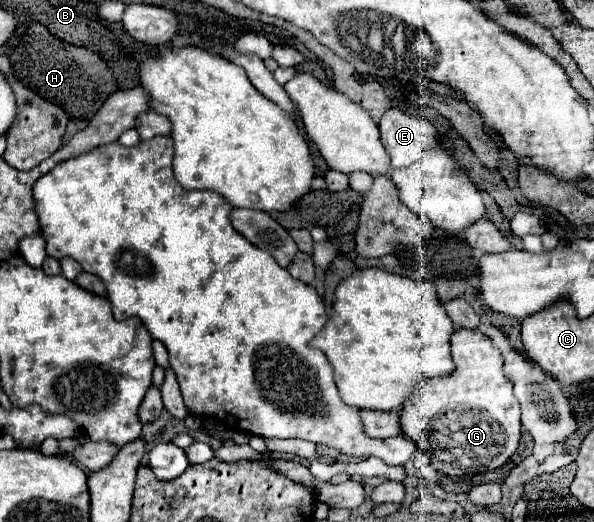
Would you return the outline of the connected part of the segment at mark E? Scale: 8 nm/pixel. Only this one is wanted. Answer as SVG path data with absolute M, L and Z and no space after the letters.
M390 108L382 116L378 128L392 170L412 166L424 148L434 148L438 144L438 132L428 120L408 116L398 108Z

